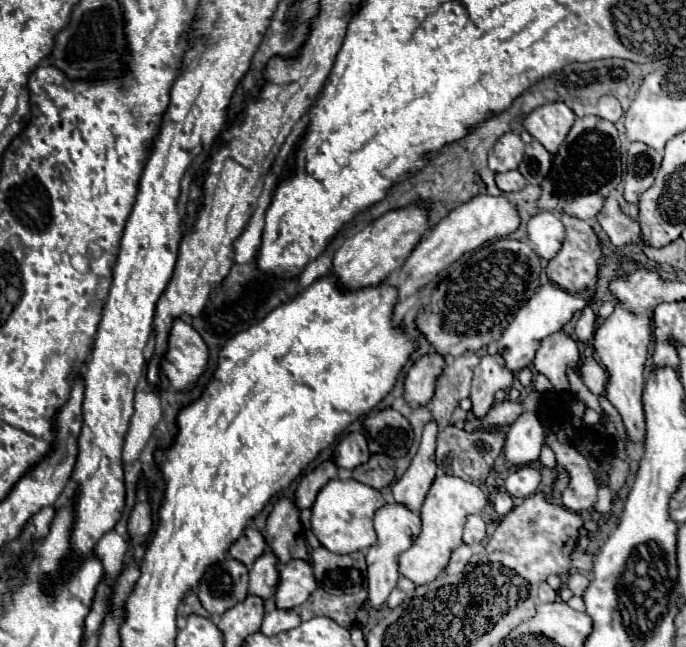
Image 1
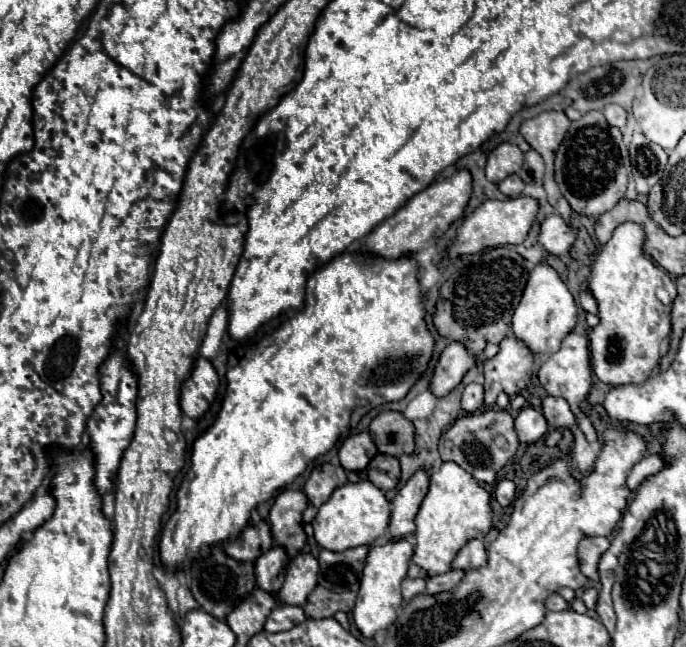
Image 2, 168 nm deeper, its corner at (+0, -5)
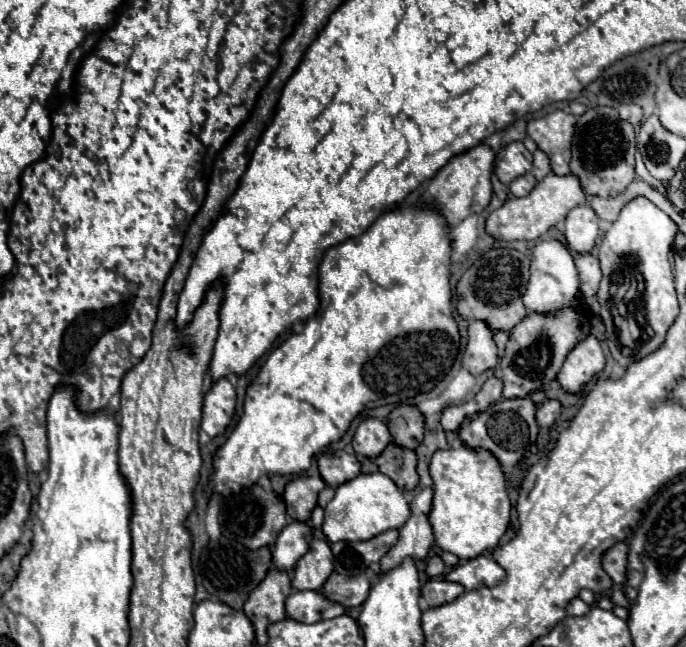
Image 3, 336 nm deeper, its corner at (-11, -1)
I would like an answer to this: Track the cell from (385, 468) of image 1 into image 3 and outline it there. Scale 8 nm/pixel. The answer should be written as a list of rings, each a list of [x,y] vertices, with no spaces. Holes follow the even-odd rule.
[[[390,442],[386,450],[376,458],[362,458],[362,472],[382,472],[394,480],[394,484],[402,490],[414,490],[418,486],[416,474],[416,454],[414,450],[400,448]]]

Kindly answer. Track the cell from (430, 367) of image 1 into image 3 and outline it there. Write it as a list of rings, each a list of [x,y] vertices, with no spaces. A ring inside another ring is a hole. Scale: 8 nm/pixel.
[[[476,320],[468,328],[468,346],[464,352],[464,368],[472,374],[482,374],[498,364],[498,348],[492,338],[492,330],[482,320]]]

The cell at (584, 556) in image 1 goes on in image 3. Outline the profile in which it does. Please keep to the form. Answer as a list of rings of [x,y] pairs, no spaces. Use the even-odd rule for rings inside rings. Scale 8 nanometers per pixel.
[[[618,542],[602,556],[602,568],[618,586],[624,586],[626,582],[626,564],[628,564],[628,546],[624,542]]]

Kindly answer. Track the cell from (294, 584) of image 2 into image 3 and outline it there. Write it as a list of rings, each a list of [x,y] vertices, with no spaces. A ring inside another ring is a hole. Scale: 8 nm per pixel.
[[[312,540],[310,550],[296,562],[292,586],[296,590],[320,590],[332,574],[332,550],[326,540]]]

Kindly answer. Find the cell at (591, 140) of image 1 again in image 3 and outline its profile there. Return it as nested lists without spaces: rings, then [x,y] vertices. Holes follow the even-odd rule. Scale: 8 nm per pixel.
[[[610,106],[588,108],[586,114],[578,116],[576,132],[572,140],[570,168],[582,182],[586,194],[592,196],[616,196],[634,180],[634,128],[618,116]]]

